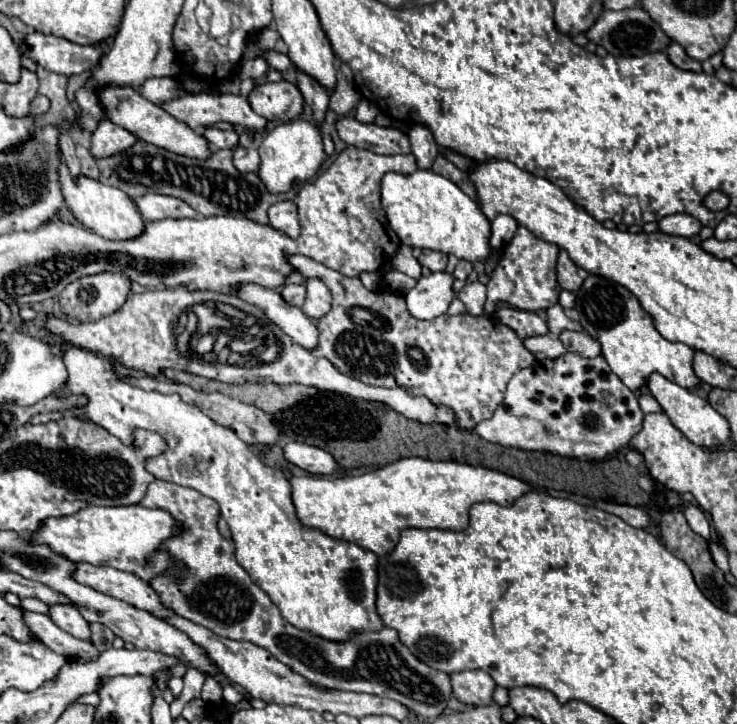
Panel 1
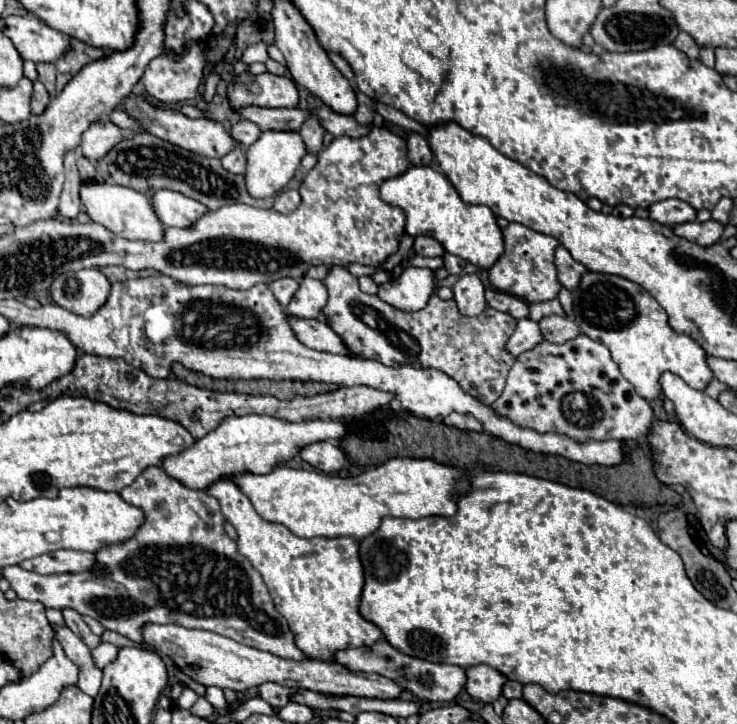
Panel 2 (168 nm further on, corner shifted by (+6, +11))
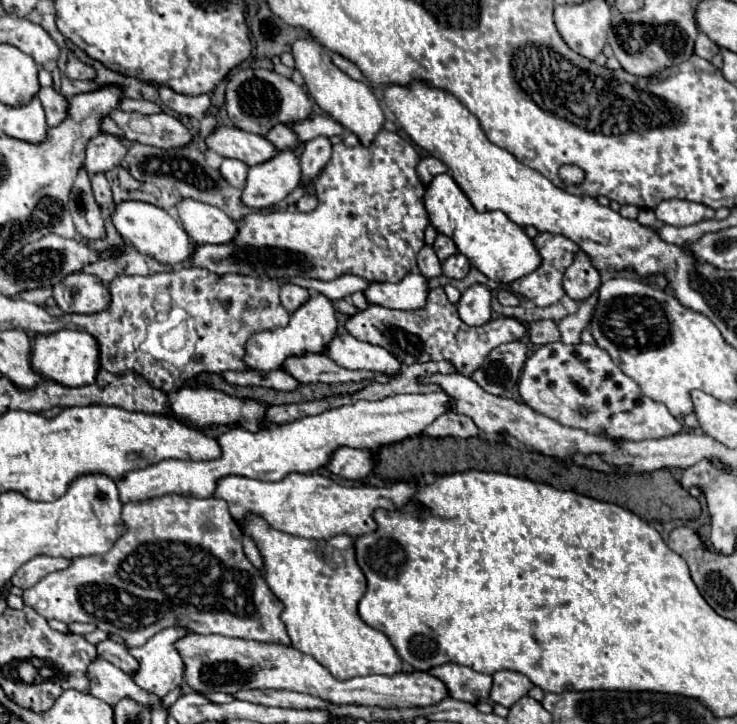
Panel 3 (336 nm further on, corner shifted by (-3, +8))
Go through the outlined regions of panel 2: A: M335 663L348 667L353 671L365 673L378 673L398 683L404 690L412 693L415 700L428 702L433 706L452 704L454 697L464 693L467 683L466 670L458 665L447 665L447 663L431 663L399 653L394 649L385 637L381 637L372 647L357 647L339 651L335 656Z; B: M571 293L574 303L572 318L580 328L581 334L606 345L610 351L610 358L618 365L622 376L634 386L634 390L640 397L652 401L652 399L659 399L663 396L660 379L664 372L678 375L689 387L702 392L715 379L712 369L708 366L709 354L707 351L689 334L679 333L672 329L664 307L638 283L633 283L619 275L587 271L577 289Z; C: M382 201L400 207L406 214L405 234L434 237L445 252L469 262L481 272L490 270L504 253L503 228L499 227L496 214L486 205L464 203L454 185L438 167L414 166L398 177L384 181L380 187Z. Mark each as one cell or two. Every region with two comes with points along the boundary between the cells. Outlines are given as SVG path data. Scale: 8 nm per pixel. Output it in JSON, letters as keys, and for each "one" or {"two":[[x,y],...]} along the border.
{"A":"one","B":"one","C":"one"}

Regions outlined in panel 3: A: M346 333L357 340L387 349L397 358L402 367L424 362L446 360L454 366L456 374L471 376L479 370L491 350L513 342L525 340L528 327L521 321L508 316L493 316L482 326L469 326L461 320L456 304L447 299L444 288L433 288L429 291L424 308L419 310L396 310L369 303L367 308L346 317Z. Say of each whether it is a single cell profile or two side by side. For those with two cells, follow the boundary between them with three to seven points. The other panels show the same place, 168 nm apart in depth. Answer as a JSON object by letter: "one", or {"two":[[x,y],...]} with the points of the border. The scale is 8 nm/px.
{"A":"one"}

